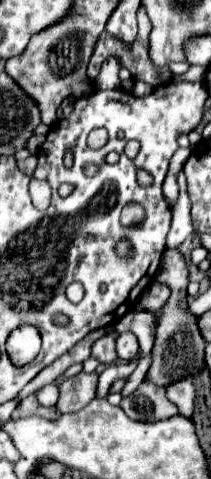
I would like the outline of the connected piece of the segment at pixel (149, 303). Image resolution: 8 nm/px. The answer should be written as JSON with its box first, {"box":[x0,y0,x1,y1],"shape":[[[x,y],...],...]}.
{"box":[137,282,169,312],"shape":[[[153,282],[145,290],[145,294],[141,294],[141,300],[137,300],[137,308],[155,312],[155,310],[161,310],[165,306],[167,298],[169,298],[169,286],[161,284],[161,282]]]}

